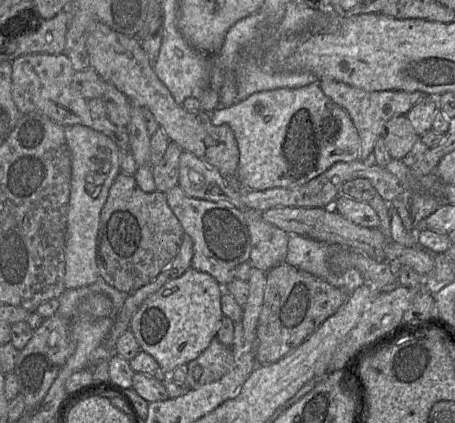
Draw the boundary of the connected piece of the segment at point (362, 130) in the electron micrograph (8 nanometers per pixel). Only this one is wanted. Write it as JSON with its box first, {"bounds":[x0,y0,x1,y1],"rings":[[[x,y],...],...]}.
{"bounds":[320,80,427,160],"rings":[[[320,80],[322,91],[350,115],[360,137],[359,160],[365,160],[373,152],[374,145],[382,136],[386,123],[393,117],[407,113],[427,94],[421,91],[407,92],[402,90],[365,91],[343,82]]]}

